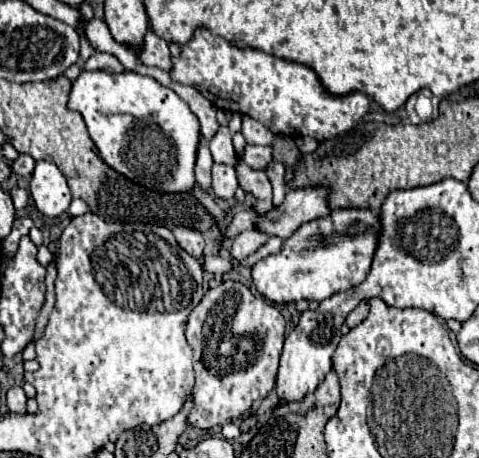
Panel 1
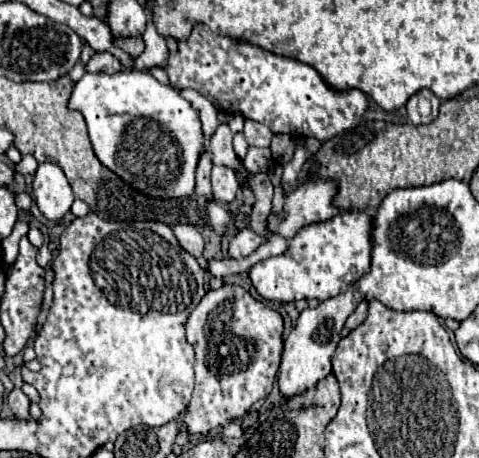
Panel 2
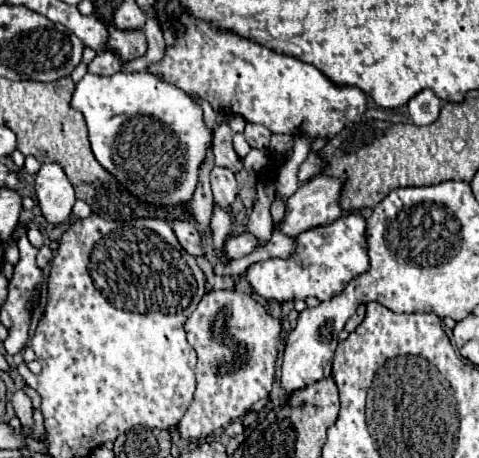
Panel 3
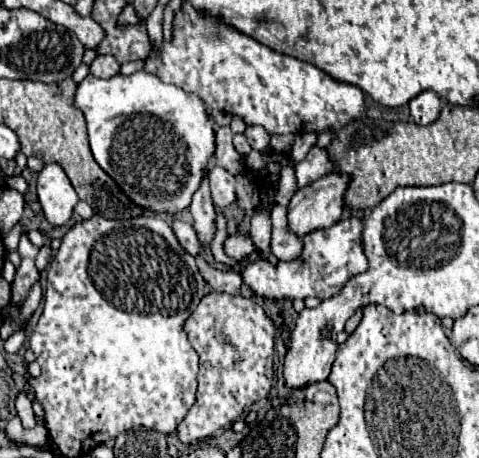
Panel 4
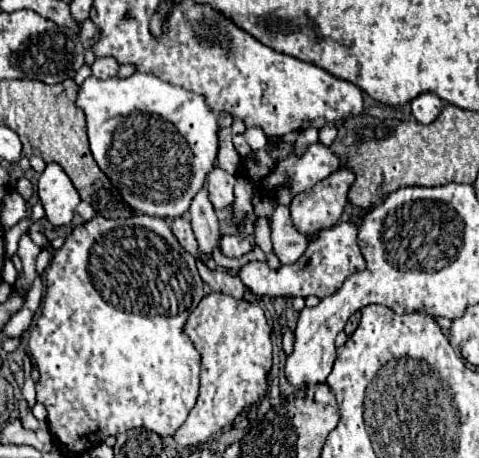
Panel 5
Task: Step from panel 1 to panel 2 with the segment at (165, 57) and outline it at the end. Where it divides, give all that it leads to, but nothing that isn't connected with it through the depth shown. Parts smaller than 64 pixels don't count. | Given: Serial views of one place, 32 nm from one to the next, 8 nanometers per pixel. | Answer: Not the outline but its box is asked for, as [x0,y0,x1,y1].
[130,14,168,70]

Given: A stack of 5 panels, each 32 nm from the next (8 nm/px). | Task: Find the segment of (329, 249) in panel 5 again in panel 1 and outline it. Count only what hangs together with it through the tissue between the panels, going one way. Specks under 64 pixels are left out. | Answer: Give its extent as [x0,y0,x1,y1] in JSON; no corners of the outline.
[252,208,380,304]

